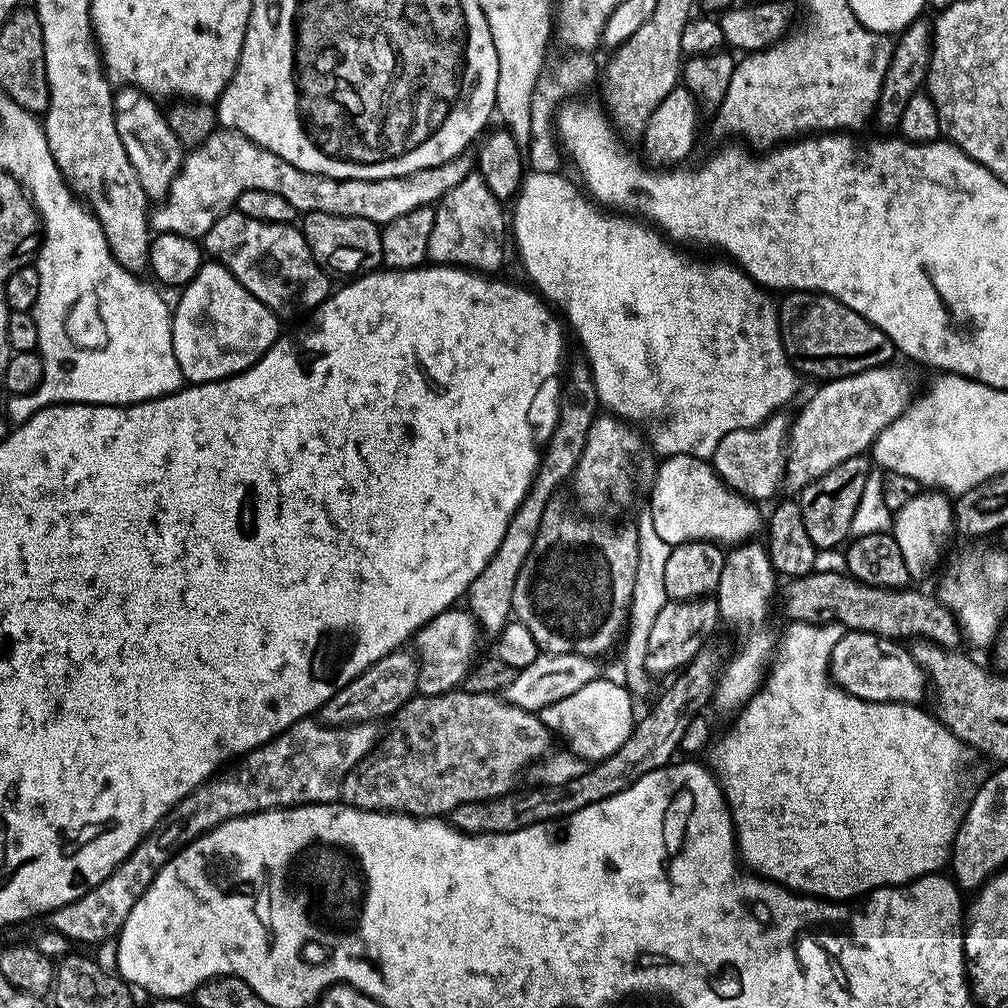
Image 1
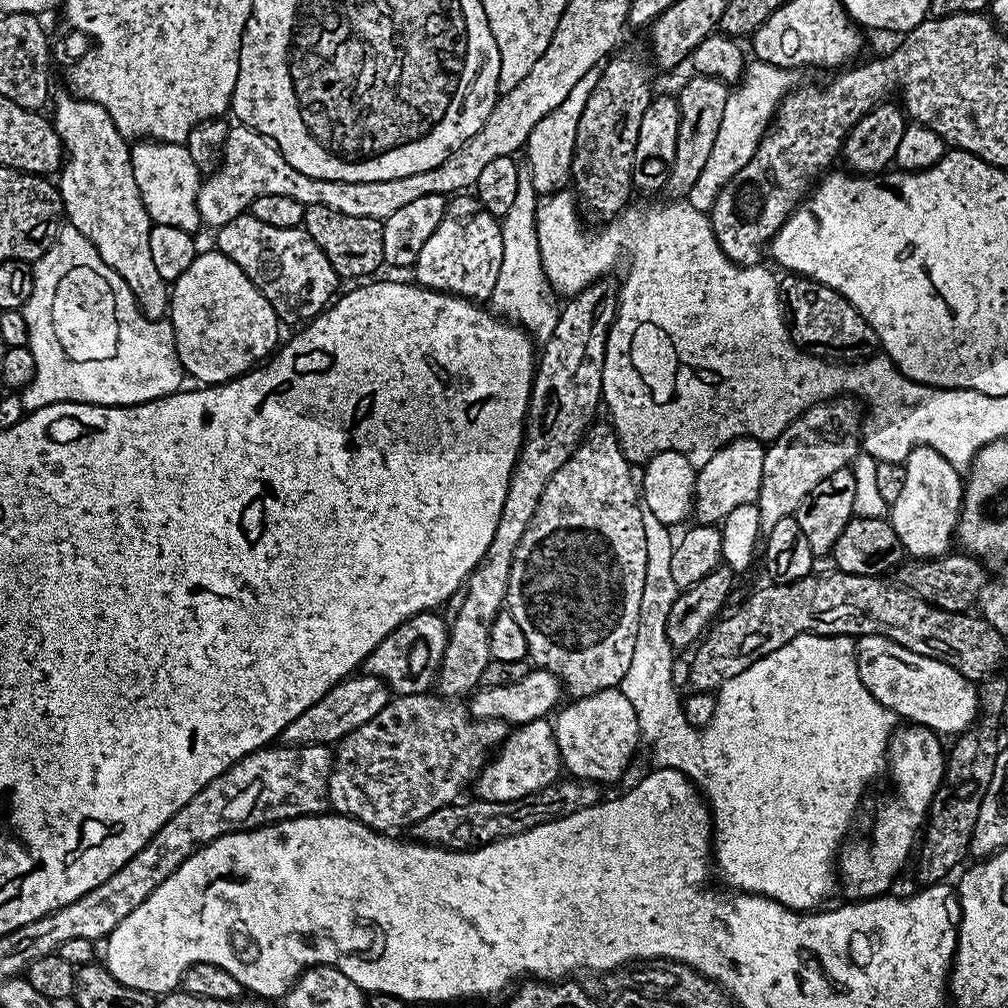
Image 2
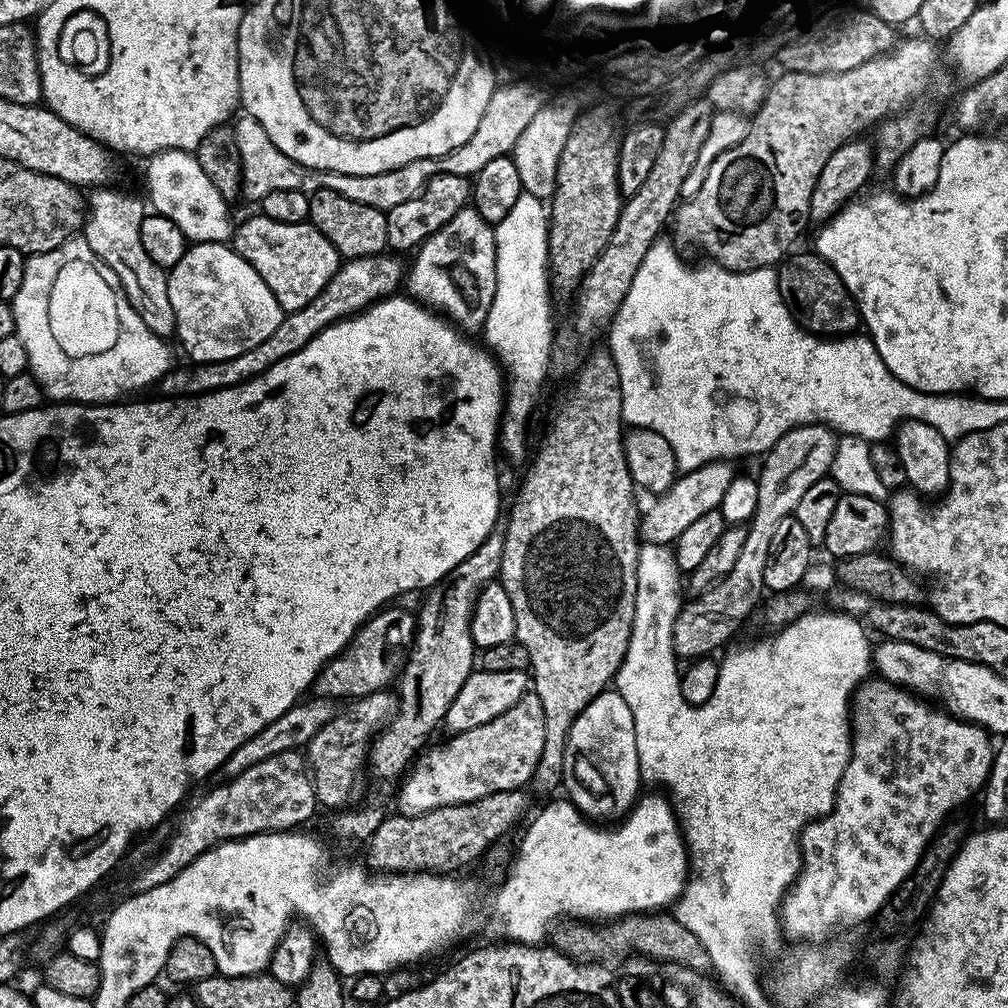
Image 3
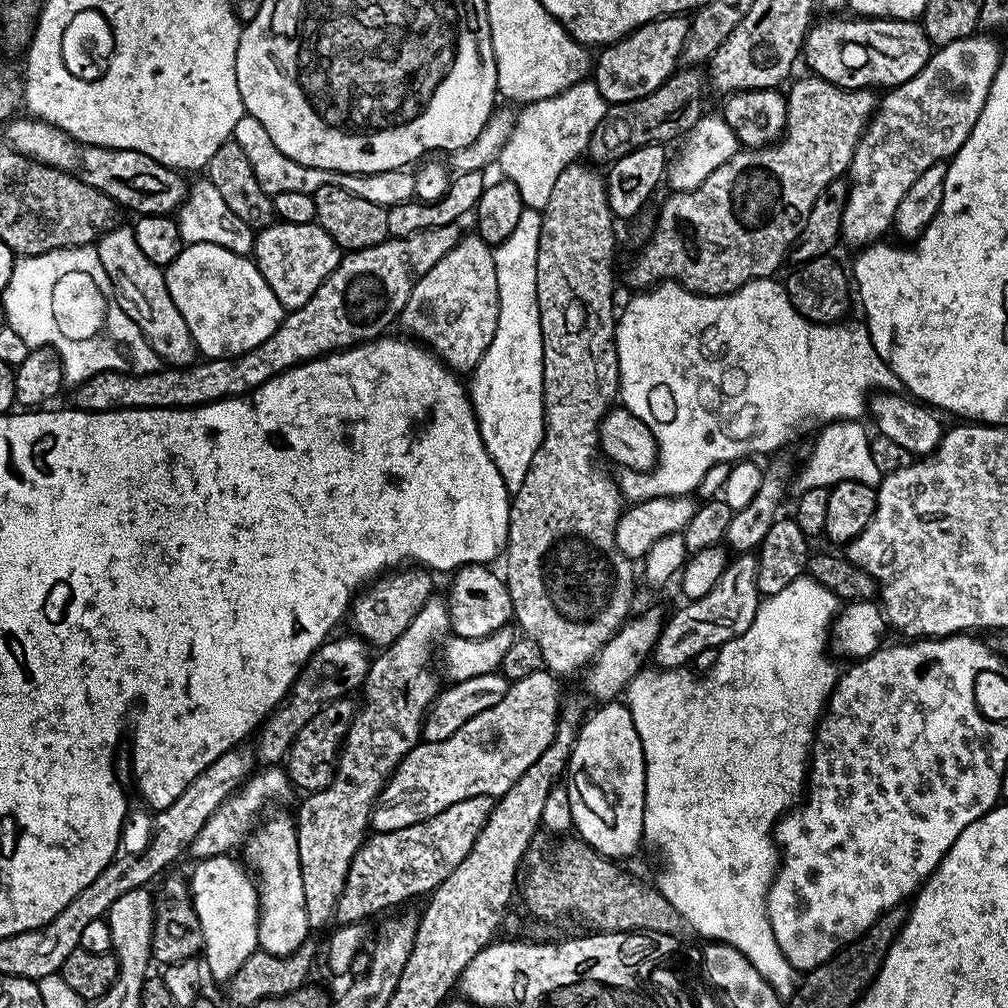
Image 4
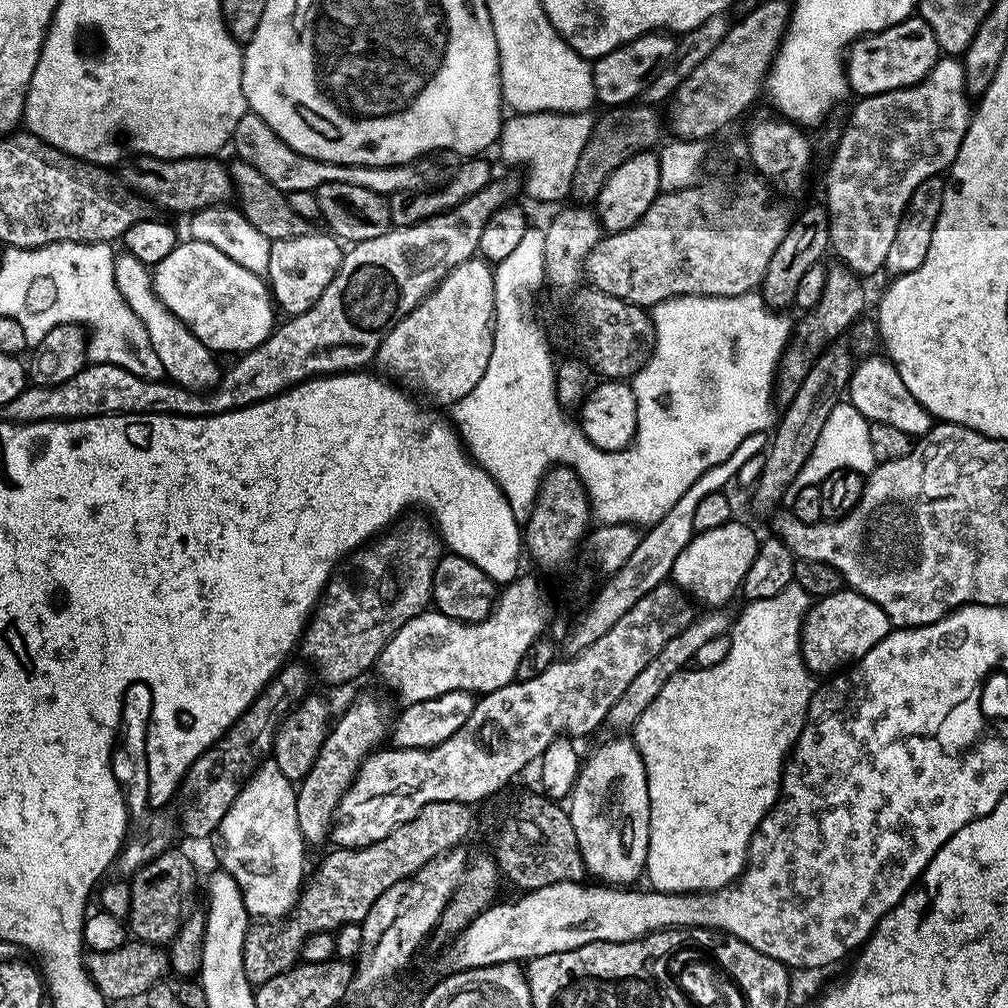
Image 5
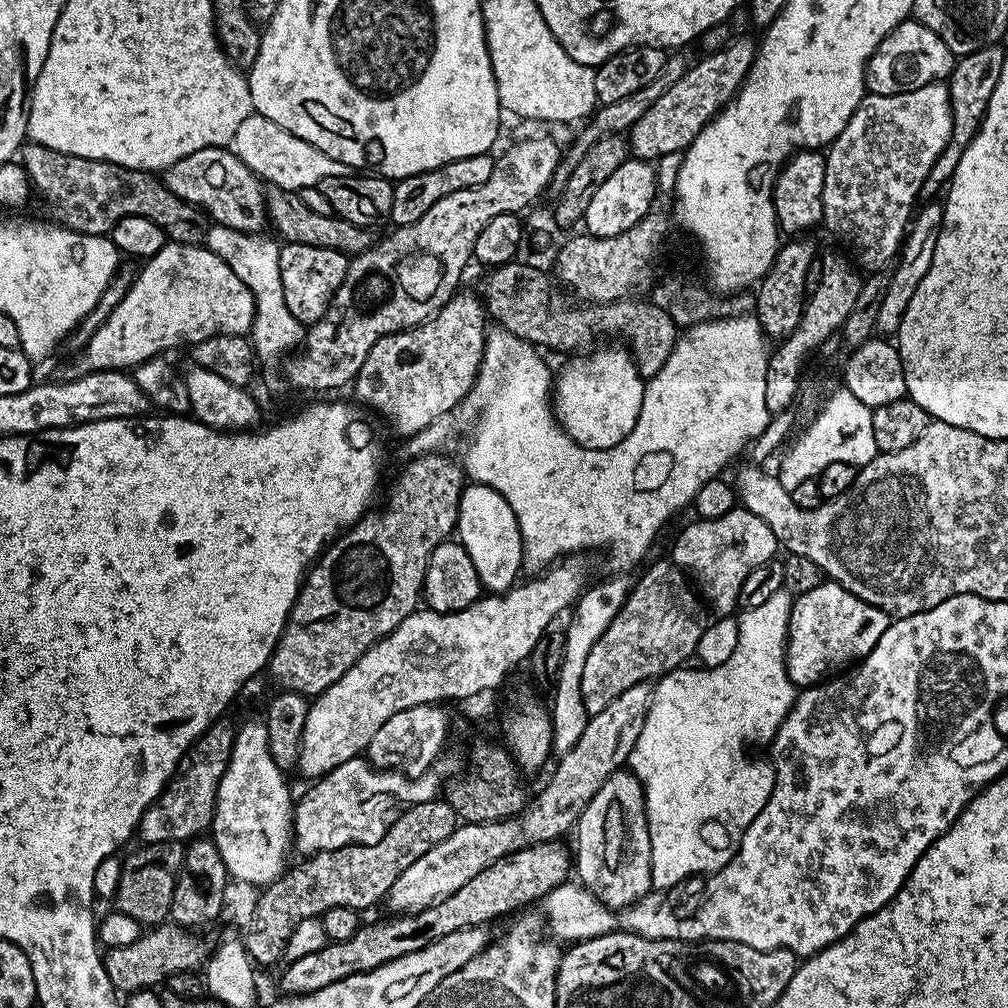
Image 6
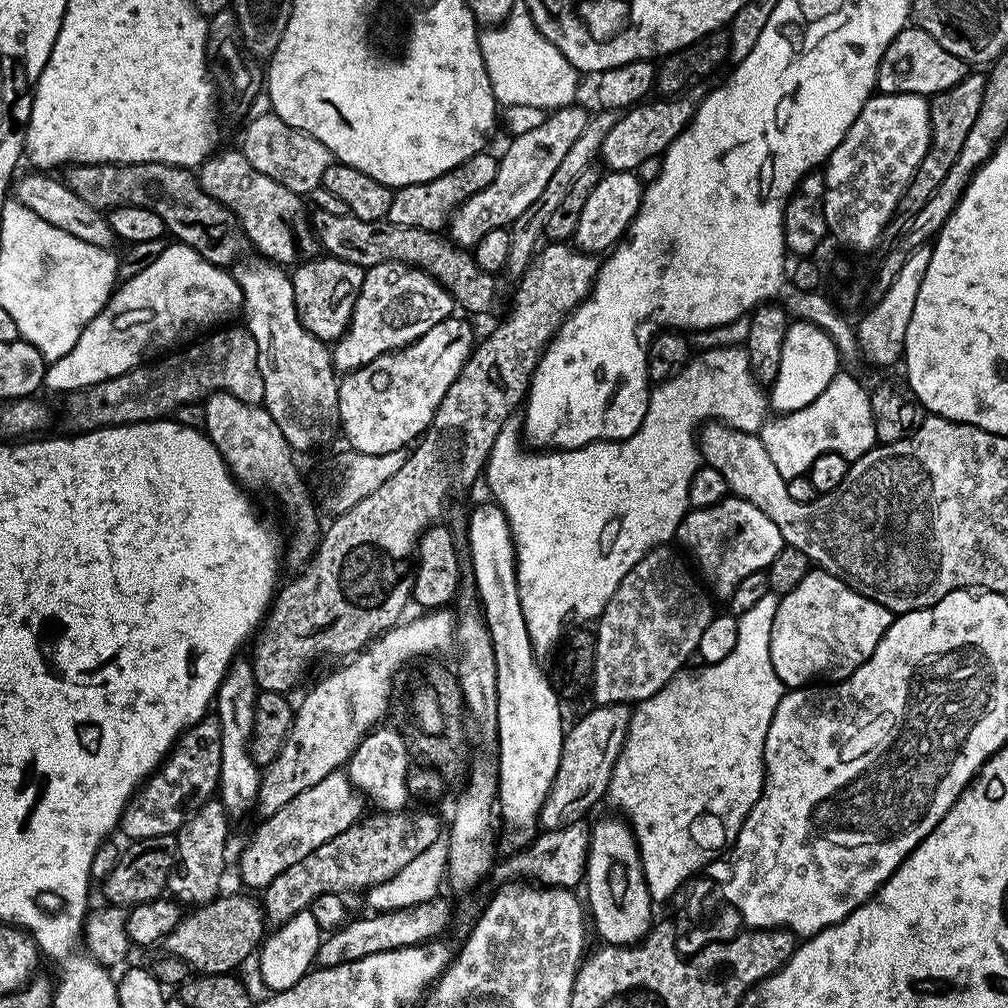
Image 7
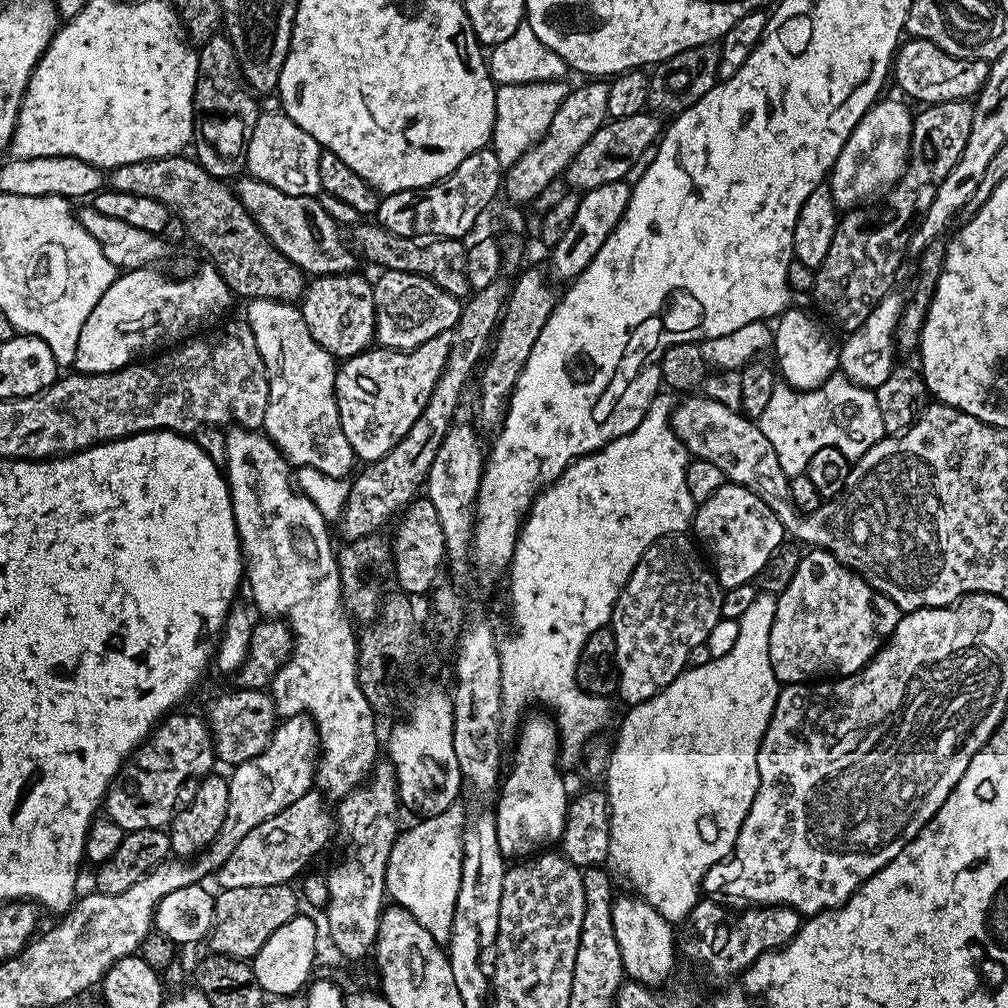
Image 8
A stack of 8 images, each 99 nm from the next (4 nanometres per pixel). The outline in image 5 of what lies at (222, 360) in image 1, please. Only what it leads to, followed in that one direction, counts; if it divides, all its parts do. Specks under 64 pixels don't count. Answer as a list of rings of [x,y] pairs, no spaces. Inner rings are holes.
[[[185,240],[154,265],[152,289],[158,298],[214,353],[243,354],[259,346],[272,333],[278,317],[267,283],[246,266],[226,258],[222,250],[214,250],[206,242]]]

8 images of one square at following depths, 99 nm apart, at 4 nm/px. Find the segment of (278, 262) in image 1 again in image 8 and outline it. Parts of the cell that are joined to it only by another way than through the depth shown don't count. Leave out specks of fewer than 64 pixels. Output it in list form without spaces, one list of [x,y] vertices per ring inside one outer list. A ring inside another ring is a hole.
[[[360,275],[315,277],[305,287],[298,304],[314,342],[318,342],[318,346],[337,358],[367,352],[376,339],[376,307],[372,297],[372,284]]]

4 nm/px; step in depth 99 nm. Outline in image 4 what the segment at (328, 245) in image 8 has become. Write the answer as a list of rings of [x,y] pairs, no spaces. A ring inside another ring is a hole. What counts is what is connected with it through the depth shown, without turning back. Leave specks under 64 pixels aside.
[[[9,119],[6,124],[8,129],[2,134],[11,148],[31,160],[37,160],[39,164],[57,168],[78,178],[78,182],[86,182],[86,186],[94,186],[94,190],[102,190],[102,194],[110,197],[121,209],[129,208],[140,216],[172,214],[184,203],[190,191],[189,181],[184,181],[185,177],[177,169],[162,166],[162,162],[154,162],[154,158],[138,150],[84,144],[44,120],[20,119]]]

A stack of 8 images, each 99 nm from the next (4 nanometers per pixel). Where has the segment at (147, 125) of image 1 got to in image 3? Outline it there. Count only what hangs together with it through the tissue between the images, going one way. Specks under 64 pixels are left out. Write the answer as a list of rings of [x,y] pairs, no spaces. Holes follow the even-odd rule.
[[[171,148],[170,150],[166,150],[165,152],[157,152],[156,155],[147,157],[146,163],[148,164],[144,168],[144,180],[148,183],[148,196],[147,199],[150,201],[152,199],[152,204],[154,207],[155,215],[164,216],[170,222],[174,222],[174,226],[178,226],[178,230],[182,230],[182,234],[184,235],[185,241],[195,242],[198,244],[222,244],[228,241],[231,241],[232,234],[234,231],[234,219],[232,220],[232,216],[228,213],[228,208],[230,208],[229,201],[226,201],[222,198],[222,194],[218,194],[218,189],[214,186],[214,182],[210,182],[210,178],[206,178],[206,174],[202,170],[202,166],[198,166],[198,162],[196,161],[195,155],[192,152],[183,152],[182,150],[178,150],[177,148]]]

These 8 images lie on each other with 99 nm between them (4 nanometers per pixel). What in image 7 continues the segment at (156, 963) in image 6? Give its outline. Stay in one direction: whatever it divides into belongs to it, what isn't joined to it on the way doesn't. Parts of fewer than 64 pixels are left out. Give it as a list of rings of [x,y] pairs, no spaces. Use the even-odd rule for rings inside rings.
[[[217,895],[209,904],[201,904],[183,915],[174,930],[162,941],[163,951],[167,955],[182,958],[189,969],[205,976],[235,973],[239,964],[246,963],[251,956],[253,959],[266,936],[264,909],[257,897],[255,900],[252,896],[224,895]]]

